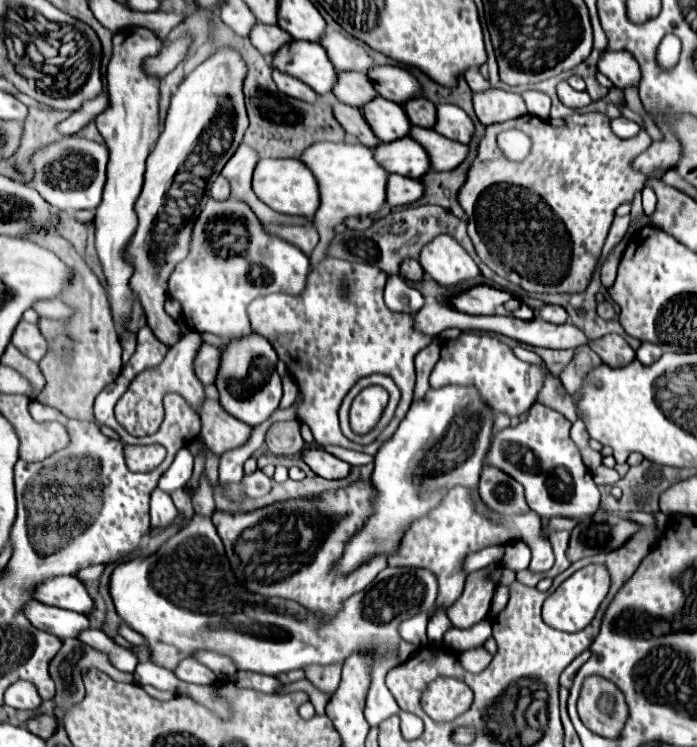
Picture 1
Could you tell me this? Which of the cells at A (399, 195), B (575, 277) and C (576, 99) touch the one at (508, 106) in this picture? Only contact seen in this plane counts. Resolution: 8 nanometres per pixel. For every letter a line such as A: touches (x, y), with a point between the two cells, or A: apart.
A: apart
B: touches (507, 119)
C: apart

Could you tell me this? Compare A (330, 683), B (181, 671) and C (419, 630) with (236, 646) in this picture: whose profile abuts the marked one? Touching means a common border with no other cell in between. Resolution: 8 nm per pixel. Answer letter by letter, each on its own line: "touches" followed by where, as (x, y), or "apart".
A: touches (322, 666)
B: touches (181, 660)
C: touches (406, 619)

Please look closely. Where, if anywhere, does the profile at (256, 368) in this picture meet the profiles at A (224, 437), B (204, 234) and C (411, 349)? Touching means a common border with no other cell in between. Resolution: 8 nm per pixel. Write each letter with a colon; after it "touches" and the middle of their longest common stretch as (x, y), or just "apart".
A: touches (233, 415)
B: touches (239, 336)
C: touches (269, 343)

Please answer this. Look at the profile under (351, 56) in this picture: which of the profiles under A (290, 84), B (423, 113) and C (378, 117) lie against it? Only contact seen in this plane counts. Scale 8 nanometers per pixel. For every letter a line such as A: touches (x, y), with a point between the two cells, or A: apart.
A: apart
B: apart
C: apart

